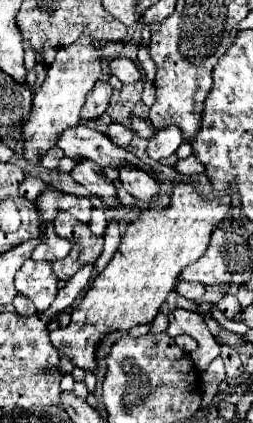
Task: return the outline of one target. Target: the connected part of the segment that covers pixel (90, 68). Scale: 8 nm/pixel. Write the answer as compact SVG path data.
M87 33L77 43L69 47L61 47L57 51L57 59L49 65L43 85L33 95L31 113L21 125L23 157L27 159L27 163L37 165L41 157L51 147L55 147L61 133L79 123L79 113L81 113L81 107L85 105L85 97L103 71L103 61L99 59L99 53L101 53L99 47L93 45Z

